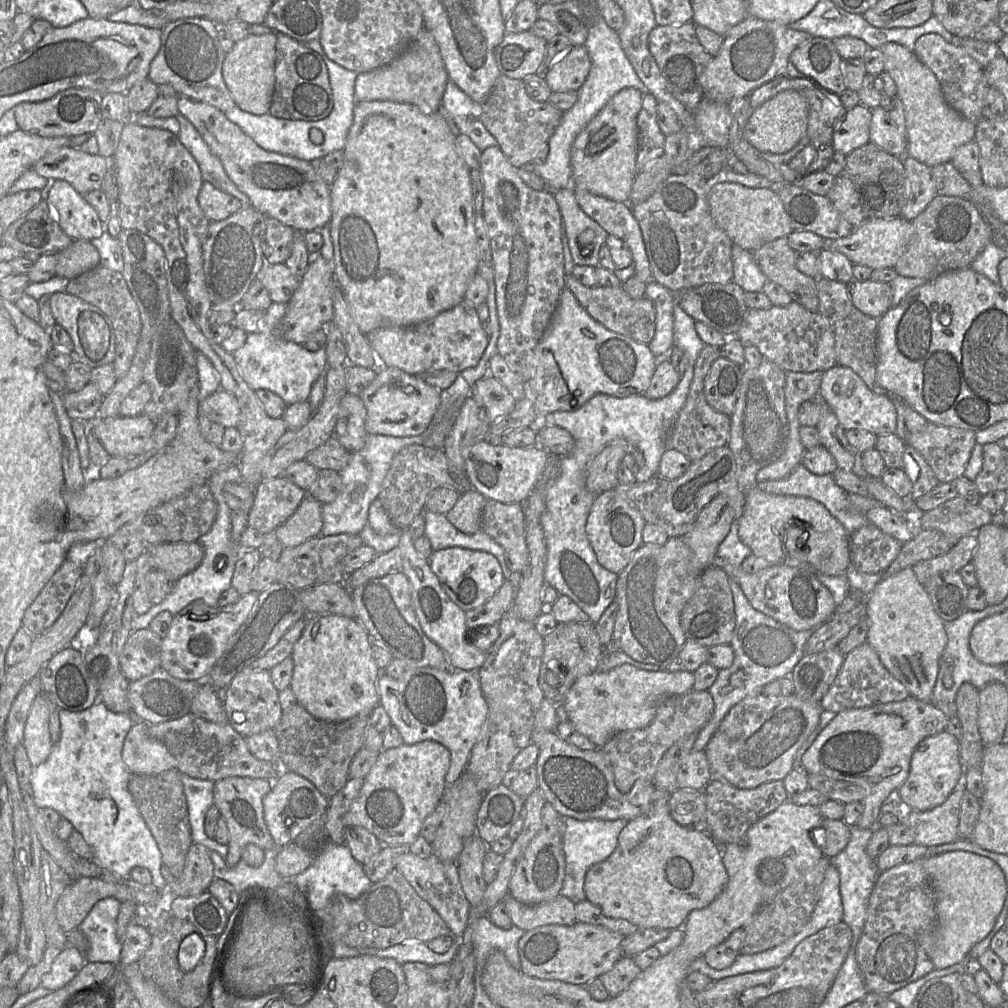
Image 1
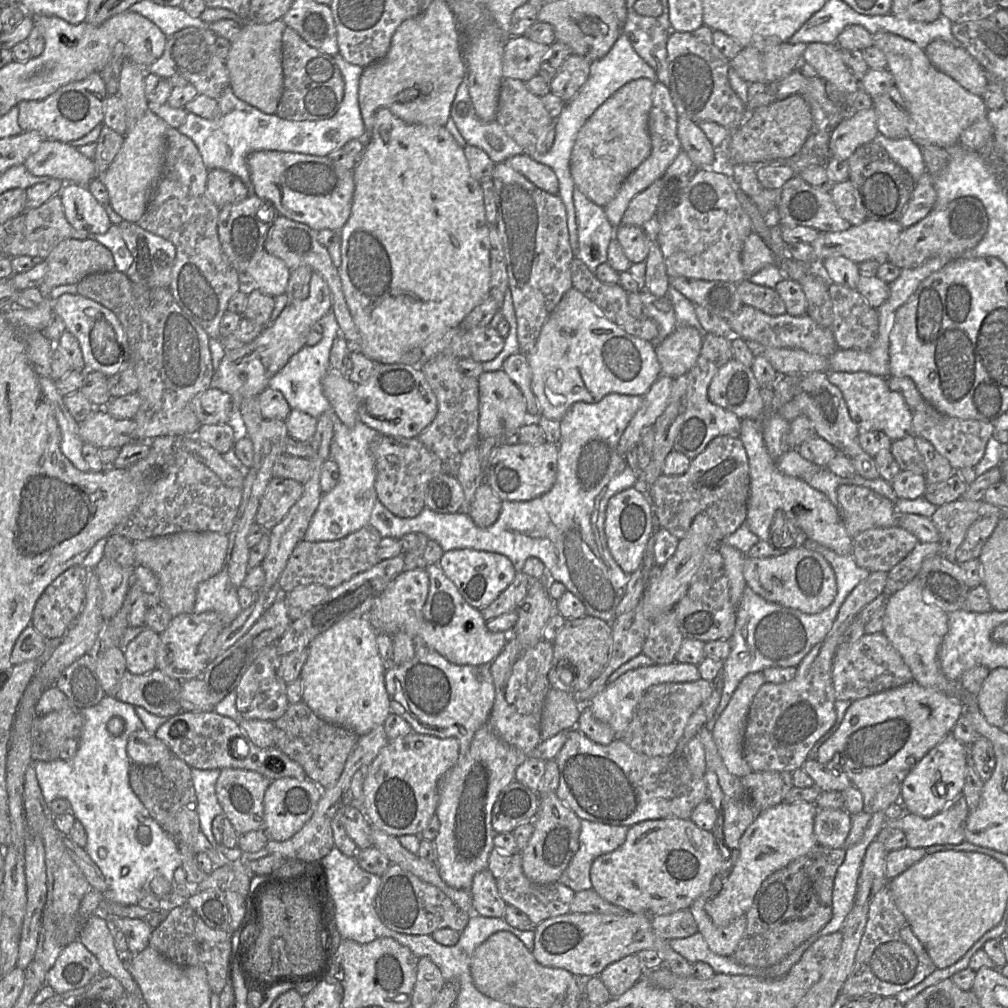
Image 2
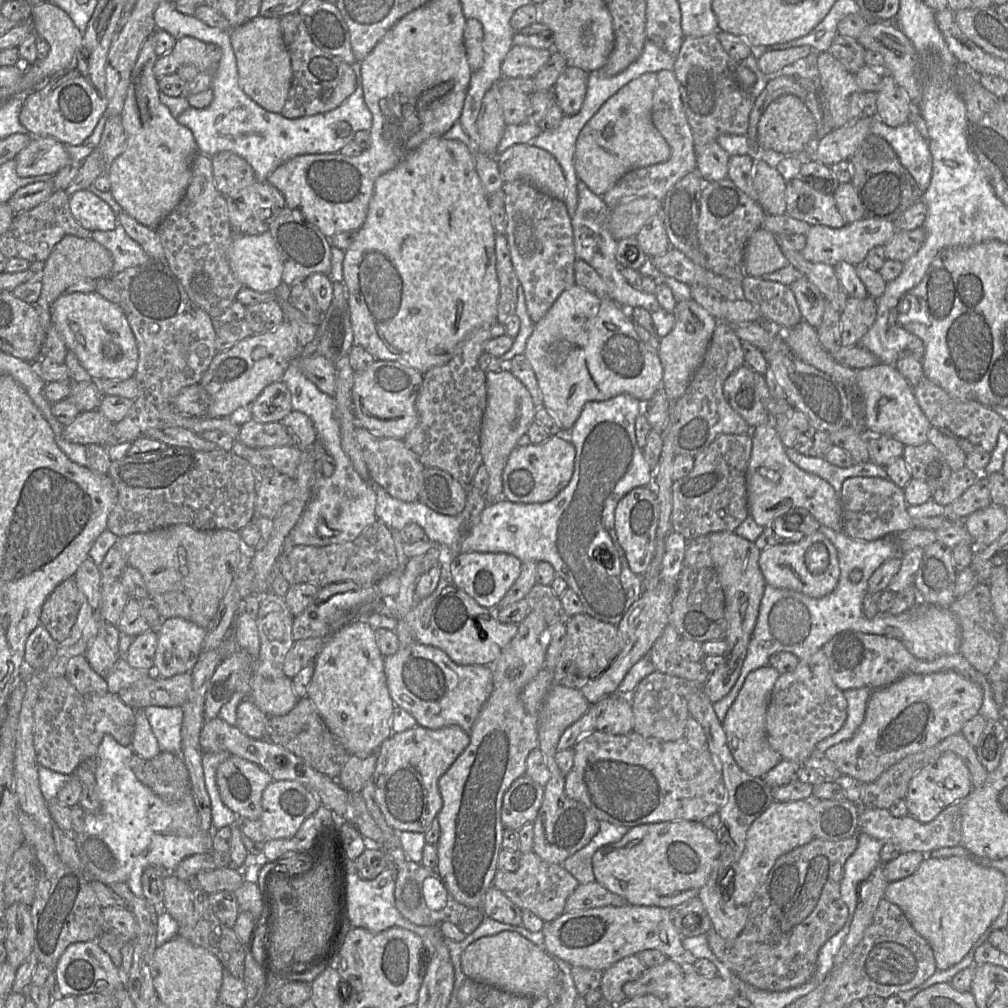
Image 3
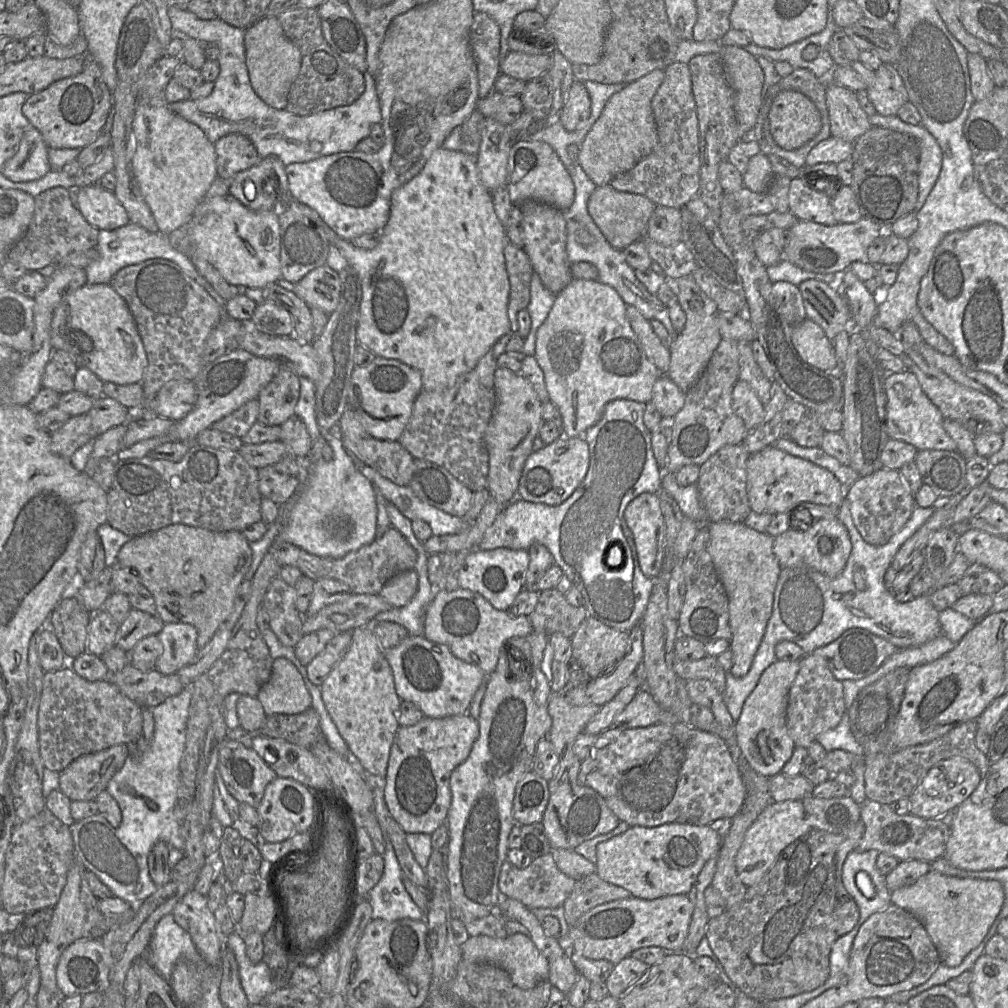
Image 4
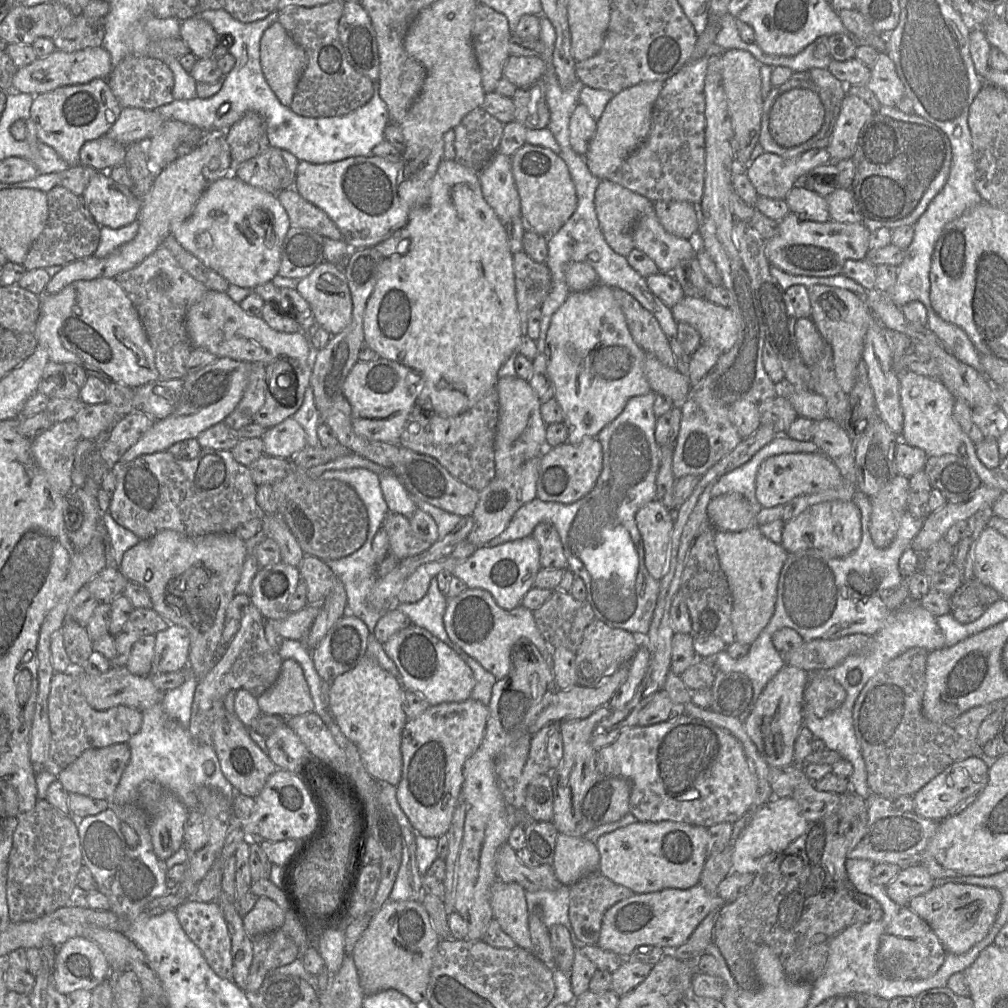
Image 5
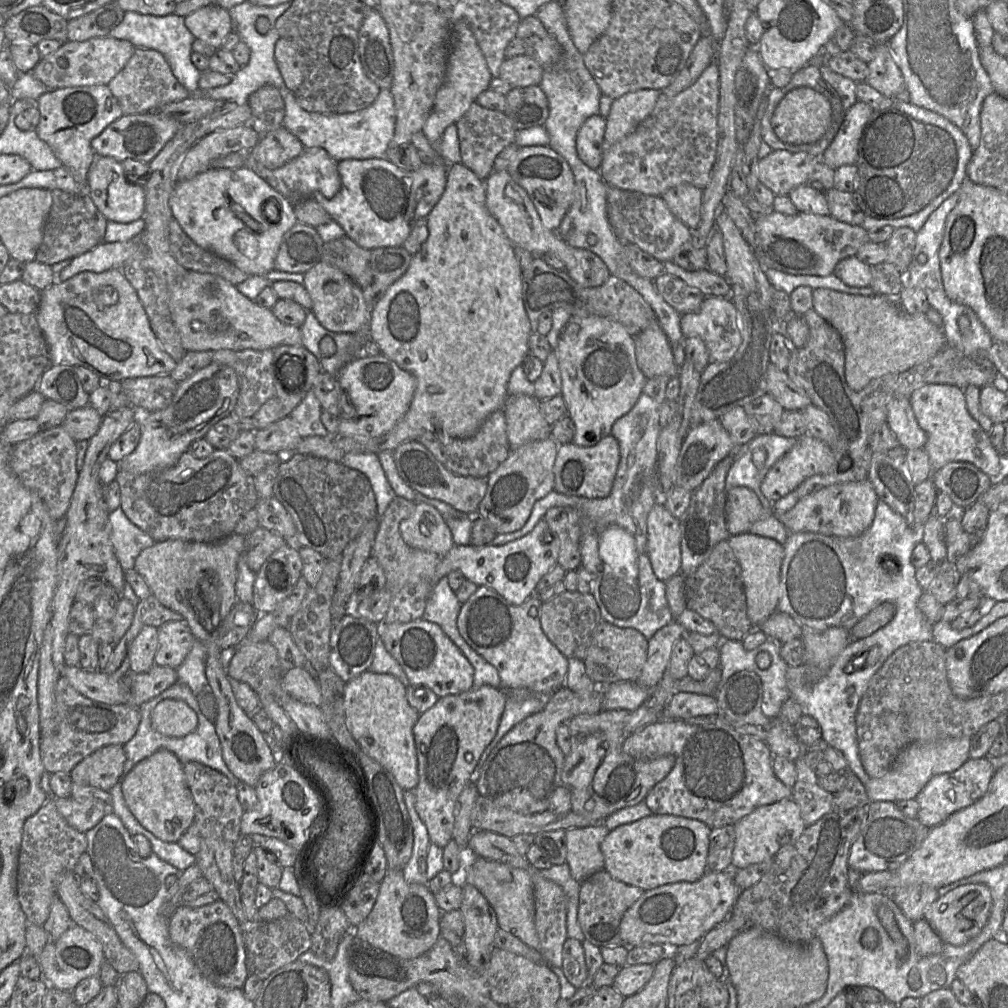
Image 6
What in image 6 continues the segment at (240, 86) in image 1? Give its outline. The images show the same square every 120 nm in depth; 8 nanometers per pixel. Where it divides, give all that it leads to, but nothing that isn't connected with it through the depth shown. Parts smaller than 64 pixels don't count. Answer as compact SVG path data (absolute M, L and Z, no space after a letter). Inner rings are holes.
M280 37L275 44L274 57L285 86L295 92L303 82L301 55L296 45Z

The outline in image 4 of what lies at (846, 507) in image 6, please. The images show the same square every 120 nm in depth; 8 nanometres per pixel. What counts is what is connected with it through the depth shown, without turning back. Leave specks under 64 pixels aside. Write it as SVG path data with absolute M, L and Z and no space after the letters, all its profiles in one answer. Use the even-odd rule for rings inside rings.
M837 518L819 520L807 530L789 528L773 542L773 553L781 568L807 565L831 578L842 572L852 549L849 533Z

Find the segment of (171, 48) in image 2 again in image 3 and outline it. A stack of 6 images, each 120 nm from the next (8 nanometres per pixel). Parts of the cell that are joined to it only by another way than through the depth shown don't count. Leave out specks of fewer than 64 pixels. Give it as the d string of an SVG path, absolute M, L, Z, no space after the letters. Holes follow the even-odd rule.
M185 36L176 40L170 52L158 57L153 72L157 78L160 78L174 74L183 65L193 65L199 73L206 73L213 77L218 63L209 56L205 42Z

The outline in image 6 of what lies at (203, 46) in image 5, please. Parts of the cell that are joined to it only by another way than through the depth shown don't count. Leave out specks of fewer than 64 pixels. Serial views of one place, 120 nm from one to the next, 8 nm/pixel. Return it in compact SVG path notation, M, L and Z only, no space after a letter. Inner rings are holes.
M209 5L198 9L184 18L185 26L195 39L216 48L221 48L225 38L233 31L229 11Z

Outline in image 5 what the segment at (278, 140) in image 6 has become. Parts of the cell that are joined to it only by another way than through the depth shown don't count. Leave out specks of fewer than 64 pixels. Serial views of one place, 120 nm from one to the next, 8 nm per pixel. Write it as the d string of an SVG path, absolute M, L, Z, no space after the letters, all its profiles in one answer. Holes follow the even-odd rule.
M269 147L237 167L236 177L266 192L278 194L295 182L299 160L289 151Z

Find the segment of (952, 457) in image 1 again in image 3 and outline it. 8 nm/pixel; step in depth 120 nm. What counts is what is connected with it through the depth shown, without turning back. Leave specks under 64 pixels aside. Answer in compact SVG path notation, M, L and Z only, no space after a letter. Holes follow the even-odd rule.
M925 377L914 387L914 394L931 427L953 438L967 455L973 452L993 452L1005 422L995 409L976 400L955 399Z

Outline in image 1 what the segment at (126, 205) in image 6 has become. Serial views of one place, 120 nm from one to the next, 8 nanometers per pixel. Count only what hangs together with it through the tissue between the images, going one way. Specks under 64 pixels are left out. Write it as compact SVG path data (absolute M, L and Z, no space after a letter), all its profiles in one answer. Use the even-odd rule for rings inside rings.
M52 180L44 200L53 209L62 230L74 241L91 241L105 232L96 210L68 182Z

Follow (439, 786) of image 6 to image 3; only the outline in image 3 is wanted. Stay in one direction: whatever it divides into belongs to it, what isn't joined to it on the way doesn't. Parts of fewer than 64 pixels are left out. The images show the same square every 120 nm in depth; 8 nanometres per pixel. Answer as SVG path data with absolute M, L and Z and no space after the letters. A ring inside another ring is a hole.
M417 725L401 733L392 733L381 744L372 781L376 801L390 827L395 831L424 834L430 829L443 805L438 781L467 748L470 739L470 734L457 725L440 729Z

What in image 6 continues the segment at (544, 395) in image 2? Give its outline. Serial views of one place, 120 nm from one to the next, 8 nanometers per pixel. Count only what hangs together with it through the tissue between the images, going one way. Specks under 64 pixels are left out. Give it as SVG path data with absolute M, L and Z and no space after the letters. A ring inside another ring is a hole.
M601 316L571 318L562 329L556 353L562 380L561 396L567 415L575 424L573 443L577 446L596 445L611 434L616 420L635 405L646 378L638 368L634 337L619 322Z

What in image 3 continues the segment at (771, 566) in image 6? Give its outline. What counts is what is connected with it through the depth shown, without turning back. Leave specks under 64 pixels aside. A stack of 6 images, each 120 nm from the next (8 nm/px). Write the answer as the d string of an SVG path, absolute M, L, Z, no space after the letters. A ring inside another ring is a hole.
M728 531L713 532L708 537L713 566L725 596L725 618L727 621L725 641L728 644L725 664L710 674L709 679L702 686L702 690L714 704L728 695L740 675L767 584L759 567L761 551L755 542Z

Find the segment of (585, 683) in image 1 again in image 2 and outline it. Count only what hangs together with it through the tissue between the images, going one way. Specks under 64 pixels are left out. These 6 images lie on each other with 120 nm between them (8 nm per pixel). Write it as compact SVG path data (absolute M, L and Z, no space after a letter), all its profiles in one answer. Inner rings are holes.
M677 661L666 665L645 666L627 671L614 682L608 683L589 702L593 716L600 722L608 724L614 731L616 738L621 738L629 726L636 706L645 691L653 685L661 683L685 683L701 679L698 665L679 663Z

